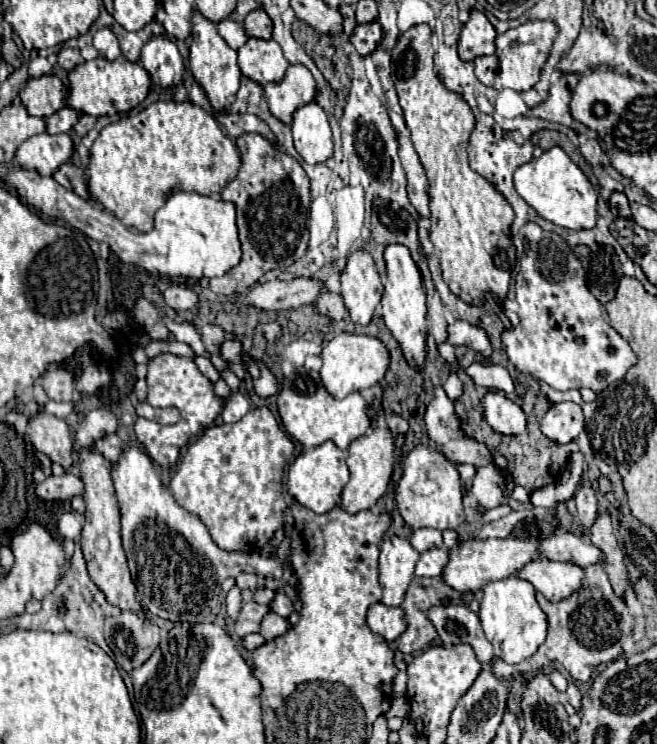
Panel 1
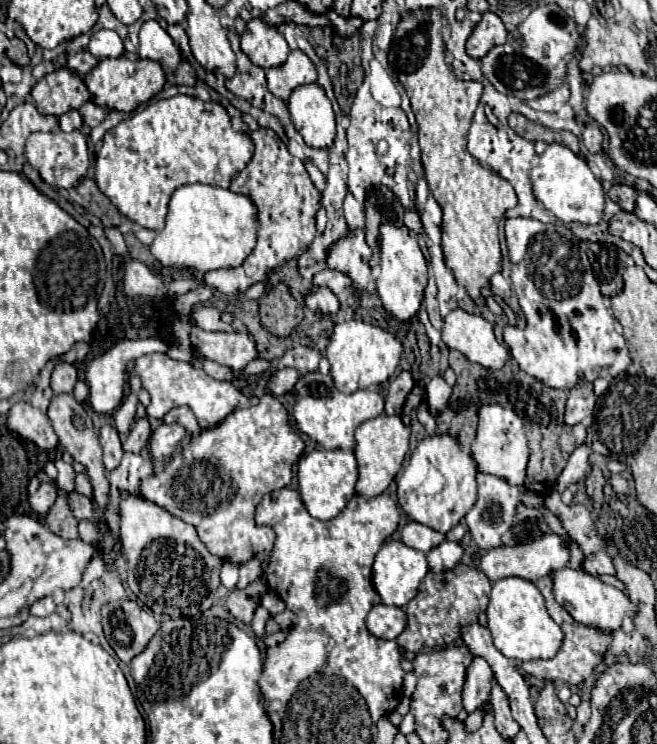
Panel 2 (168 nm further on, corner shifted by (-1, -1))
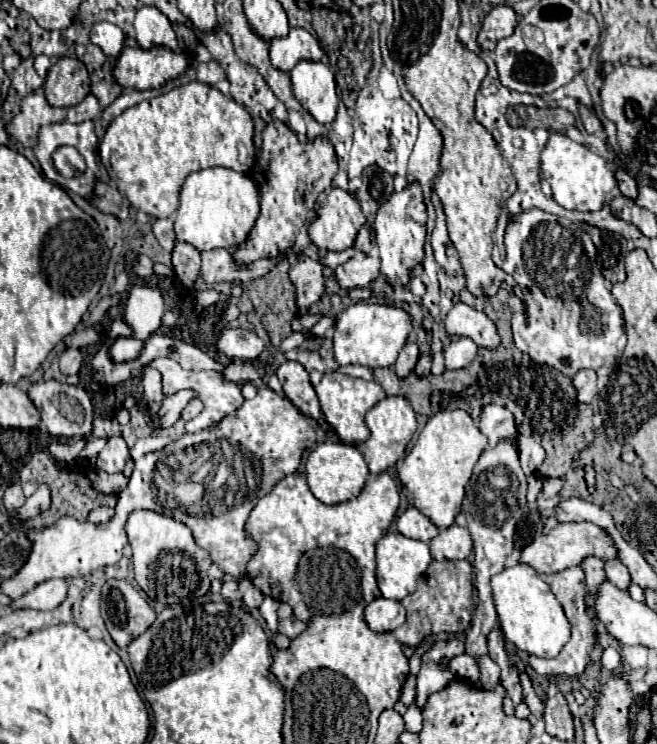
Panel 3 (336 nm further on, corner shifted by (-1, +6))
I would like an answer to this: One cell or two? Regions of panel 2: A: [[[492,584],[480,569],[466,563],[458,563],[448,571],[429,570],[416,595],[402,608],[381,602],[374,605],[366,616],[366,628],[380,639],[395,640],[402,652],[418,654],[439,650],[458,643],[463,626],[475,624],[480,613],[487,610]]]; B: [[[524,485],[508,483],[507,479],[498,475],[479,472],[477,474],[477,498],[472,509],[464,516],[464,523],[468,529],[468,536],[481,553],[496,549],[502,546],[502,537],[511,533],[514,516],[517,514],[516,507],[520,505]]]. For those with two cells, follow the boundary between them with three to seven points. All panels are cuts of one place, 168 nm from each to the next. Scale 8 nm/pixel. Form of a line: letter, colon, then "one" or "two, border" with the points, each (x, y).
A: two, border (402, 608), (406, 616), (406, 624), (395, 640)
B: one

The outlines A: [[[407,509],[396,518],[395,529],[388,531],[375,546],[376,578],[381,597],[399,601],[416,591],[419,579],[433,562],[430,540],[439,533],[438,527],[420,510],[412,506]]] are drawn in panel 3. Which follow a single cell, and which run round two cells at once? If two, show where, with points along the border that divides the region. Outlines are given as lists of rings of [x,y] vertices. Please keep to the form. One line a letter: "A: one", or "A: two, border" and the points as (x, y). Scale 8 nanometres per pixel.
A: two, border (394, 529), (408, 537), (428, 543)

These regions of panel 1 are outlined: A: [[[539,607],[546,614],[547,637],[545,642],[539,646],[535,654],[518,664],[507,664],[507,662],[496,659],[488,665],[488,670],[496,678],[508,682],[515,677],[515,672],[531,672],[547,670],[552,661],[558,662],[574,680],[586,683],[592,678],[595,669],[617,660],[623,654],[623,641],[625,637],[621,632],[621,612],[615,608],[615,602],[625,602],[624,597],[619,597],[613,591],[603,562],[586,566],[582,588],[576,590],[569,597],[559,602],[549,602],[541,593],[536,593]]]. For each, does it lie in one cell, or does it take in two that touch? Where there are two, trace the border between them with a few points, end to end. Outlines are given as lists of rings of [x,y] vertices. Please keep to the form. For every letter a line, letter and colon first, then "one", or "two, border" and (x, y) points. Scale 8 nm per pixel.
A: one

